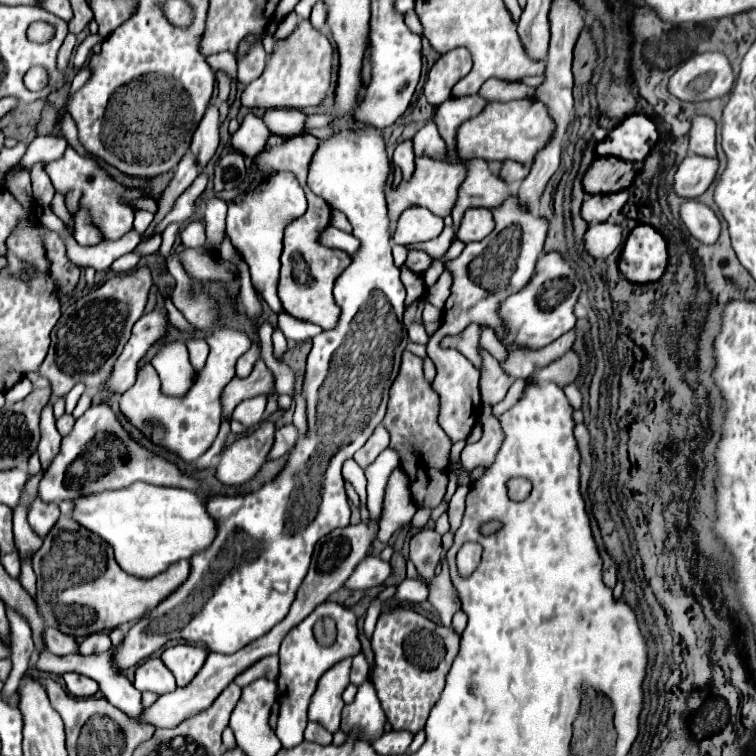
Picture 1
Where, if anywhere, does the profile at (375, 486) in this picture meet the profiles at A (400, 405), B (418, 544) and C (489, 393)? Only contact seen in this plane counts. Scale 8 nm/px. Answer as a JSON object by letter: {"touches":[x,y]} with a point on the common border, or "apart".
{"A":{"touches":[396,452]},"B":"apart","C":"apart"}

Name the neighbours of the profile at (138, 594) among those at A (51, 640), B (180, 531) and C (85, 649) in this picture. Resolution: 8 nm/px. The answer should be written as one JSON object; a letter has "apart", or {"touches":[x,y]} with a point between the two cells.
{"A":{"touches":[63,631]},"B":{"touches":[115,556]},"C":{"touches":[93,633]}}

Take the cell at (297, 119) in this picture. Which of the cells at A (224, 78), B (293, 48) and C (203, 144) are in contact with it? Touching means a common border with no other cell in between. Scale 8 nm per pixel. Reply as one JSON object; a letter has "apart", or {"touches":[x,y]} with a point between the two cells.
{"A":"apart","B":{"touches":[286,107]},"C":"apart"}

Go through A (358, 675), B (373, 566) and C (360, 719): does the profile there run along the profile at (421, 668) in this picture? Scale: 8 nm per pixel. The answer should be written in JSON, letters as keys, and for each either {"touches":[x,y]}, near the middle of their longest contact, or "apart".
{"A":{"touches":[368,673]},"B":"apart","C":{"touches":[379,699]}}

